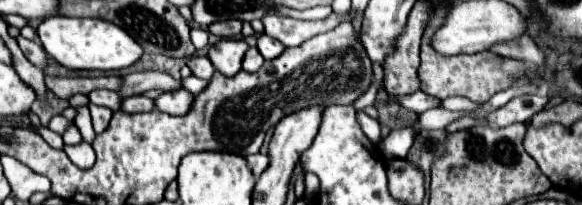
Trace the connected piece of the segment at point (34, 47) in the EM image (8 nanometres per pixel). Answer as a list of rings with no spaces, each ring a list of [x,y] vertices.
[[[18,36],[16,40],[18,40],[18,44],[20,44],[20,50],[26,54],[26,58],[28,58],[34,66],[38,66],[38,68],[44,68],[44,66],[46,66],[48,56],[46,56],[46,52],[44,52],[44,48],[42,48],[40,42],[26,40],[26,38],[22,38],[22,36]]]

